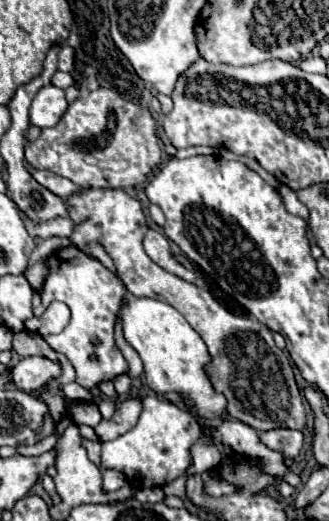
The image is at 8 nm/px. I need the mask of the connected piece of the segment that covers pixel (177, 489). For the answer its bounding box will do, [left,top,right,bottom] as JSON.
[163,477,185,499]

